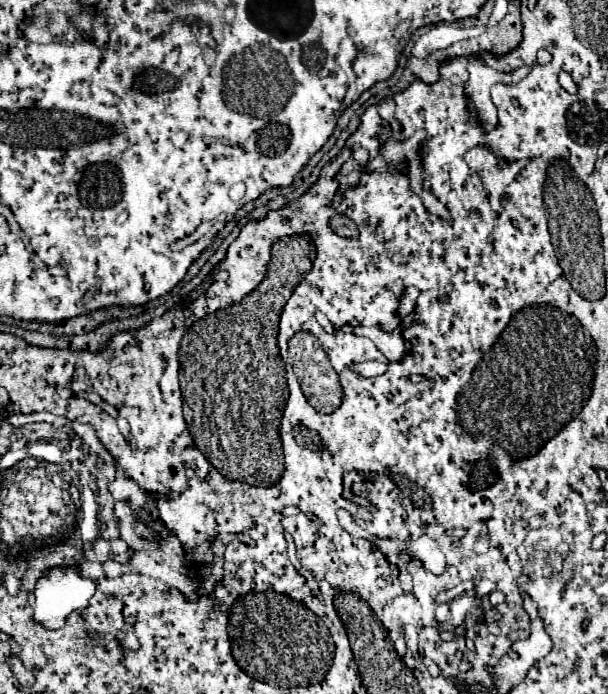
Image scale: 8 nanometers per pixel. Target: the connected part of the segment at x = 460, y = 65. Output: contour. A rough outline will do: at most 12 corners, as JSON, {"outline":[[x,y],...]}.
{"outline":[[454,58],[440,64],[440,80],[460,84],[466,92],[466,60]]}

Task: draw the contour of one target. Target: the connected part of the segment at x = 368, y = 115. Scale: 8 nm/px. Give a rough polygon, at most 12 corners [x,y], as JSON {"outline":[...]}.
{"outline":[[370,106],[361,117],[358,130],[347,140],[362,146],[370,159],[379,154],[377,136],[390,131]]}

